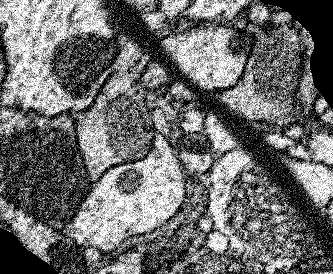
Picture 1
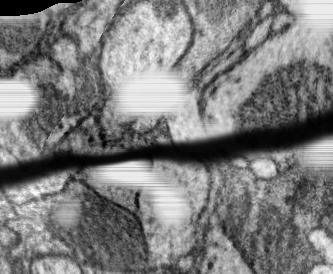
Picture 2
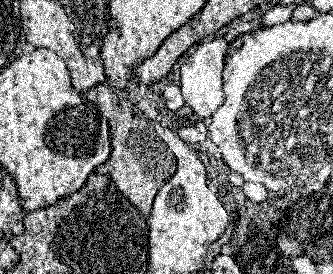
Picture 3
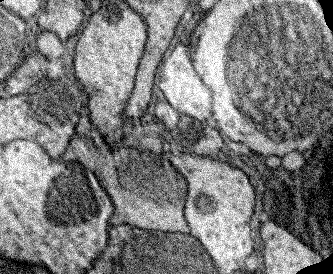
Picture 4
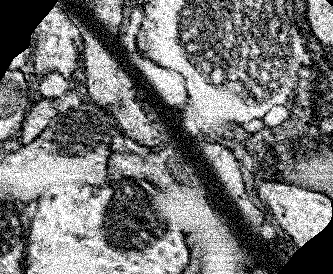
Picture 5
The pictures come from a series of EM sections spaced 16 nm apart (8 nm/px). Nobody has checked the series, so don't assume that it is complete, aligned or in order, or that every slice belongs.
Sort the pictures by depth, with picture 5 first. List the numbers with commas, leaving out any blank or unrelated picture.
5, 1, 2, 3, 4

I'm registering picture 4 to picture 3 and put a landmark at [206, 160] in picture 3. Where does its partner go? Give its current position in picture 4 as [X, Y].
[240, 163]

